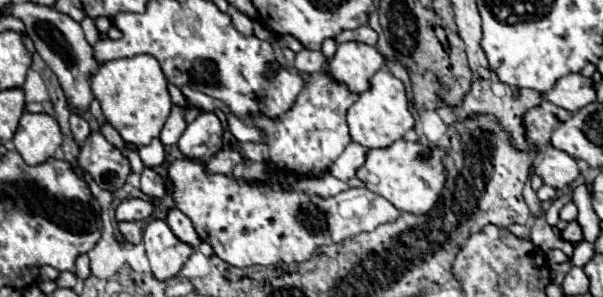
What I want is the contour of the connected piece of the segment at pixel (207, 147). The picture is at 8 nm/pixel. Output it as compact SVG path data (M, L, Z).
M202 112L178 140L178 148L186 158L208 160L222 148L222 126L216 114Z

